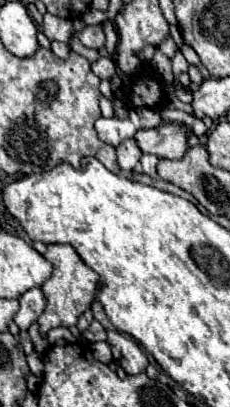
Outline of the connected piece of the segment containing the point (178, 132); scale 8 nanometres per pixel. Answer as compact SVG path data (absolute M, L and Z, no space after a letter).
M162 123L158 127L136 133L136 141L144 153L152 153L160 159L180 159L188 151L188 137L192 135L190 125Z

